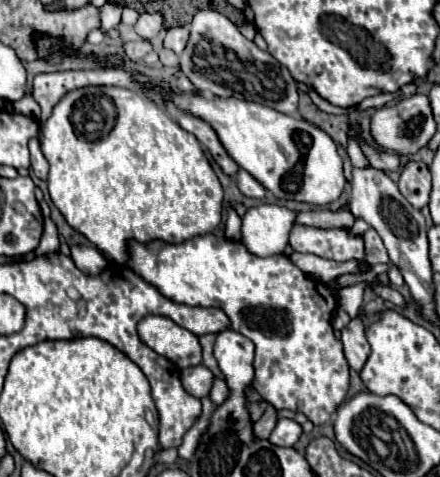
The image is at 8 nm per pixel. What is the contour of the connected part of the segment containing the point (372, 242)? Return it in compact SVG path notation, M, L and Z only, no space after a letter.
M369 228L365 234L363 234L363 240L365 240L365 250L367 250L367 260L371 264L387 264L389 262L389 256L387 256L387 250L383 248L383 240L379 240L379 234Z

